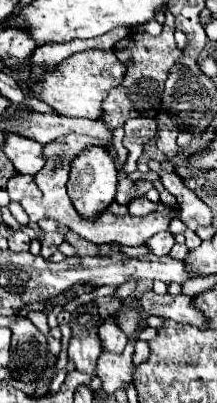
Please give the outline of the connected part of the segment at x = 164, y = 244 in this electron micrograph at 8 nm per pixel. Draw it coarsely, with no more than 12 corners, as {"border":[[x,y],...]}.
{"border":[[170,232],[154,234],[144,244],[152,254],[166,256],[174,246]]}

